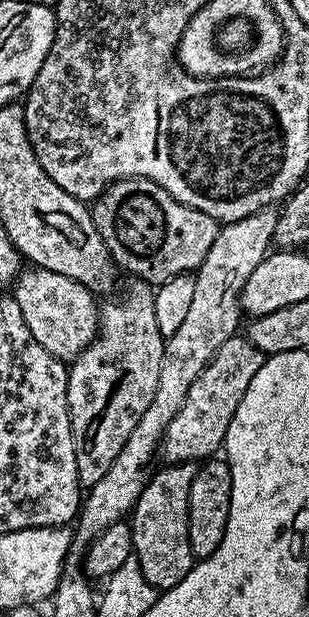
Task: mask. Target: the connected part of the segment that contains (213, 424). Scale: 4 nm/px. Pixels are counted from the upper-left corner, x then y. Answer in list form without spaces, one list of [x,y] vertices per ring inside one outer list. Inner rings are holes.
[[[239,333],[217,349],[209,365],[197,381],[193,381],[185,405],[181,405],[177,417],[169,421],[169,429],[163,435],[161,455],[167,458],[168,464],[203,461],[214,456],[218,447],[220,450],[224,446],[229,421],[233,421],[233,413],[237,413],[237,405],[241,405],[241,397],[245,397],[245,389],[249,389],[249,381],[253,381],[257,369],[261,369],[264,358],[263,352]]]

